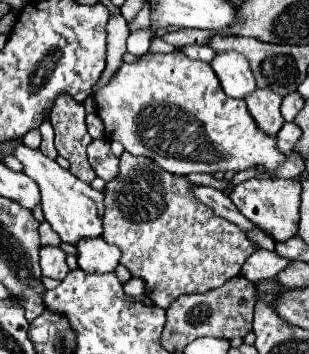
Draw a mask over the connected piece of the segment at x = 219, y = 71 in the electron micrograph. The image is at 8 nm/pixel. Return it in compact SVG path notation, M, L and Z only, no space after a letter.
M216 52L210 62L224 92L232 98L244 98L256 88L248 60L238 52Z

